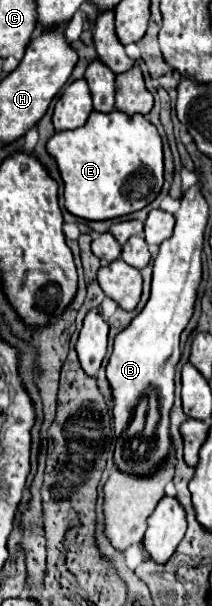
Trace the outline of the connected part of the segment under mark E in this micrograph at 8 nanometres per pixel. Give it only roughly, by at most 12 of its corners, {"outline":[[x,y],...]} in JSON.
{"outline":[[92,111],[46,143],[82,219],[124,217],[164,183],[144,117]]}

